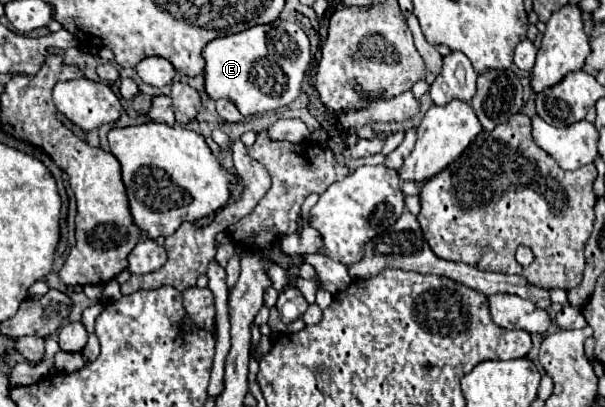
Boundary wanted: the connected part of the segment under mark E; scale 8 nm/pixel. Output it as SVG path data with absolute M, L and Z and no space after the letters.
M277 19L271 25L257 25L235 35L213 39L205 47L205 91L213 99L229 99L243 115L277 111L293 103L301 93L307 67L311 65L309 39L295 23Z

